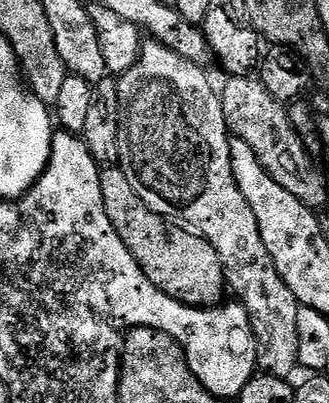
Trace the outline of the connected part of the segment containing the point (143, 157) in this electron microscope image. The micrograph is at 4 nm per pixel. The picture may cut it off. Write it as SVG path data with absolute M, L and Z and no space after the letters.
M147 40L142 47L138 62L130 70L117 78L120 95L120 155L118 165L128 175L128 183L136 190L136 195L152 211L162 217L177 221L200 234L220 255L220 263L226 272L226 284L235 293L237 300L250 316L252 331L258 344L258 369L277 377L289 378L293 369L299 368L300 334L296 332L296 315L300 308L296 295L288 291L288 283L280 279L264 239L260 239L260 227L248 199L232 175L230 158L230 138L226 128L224 107L219 90L214 89L207 70L201 65L181 57L161 41Z

